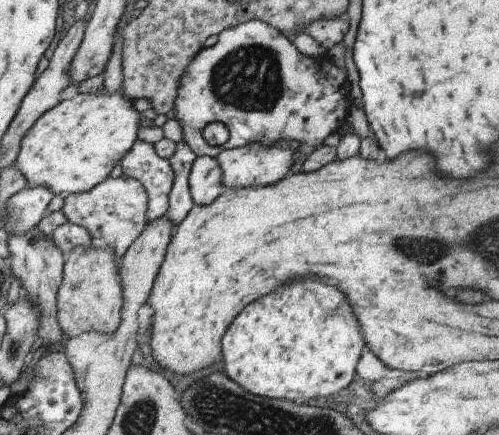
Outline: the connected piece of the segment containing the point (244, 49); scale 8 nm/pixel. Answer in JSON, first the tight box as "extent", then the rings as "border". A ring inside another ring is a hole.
{"extent":[171,19,350,159],"border":[[[248,19],[241,24],[236,24],[235,26],[230,26],[225,30],[222,30],[217,35],[217,41],[211,47],[202,48],[195,56],[194,59],[188,64],[186,71],[183,73],[183,76],[180,78],[179,86],[177,89],[176,99],[173,103],[173,109],[171,117],[176,119],[180,124],[180,129],[182,129],[182,138],[181,141],[184,142],[188,149],[192,151],[195,156],[210,156],[215,157],[223,149],[235,148],[244,144],[250,144],[252,142],[256,144],[277,144],[280,140],[283,143],[298,143],[297,150],[293,159],[299,155],[308,155],[312,153],[312,147],[320,146],[327,144],[336,137],[336,131],[342,126],[342,123],[345,123],[345,117],[348,114],[348,108],[350,106],[350,98],[348,96],[348,89],[346,89],[346,81],[344,81],[344,71],[337,69],[330,60],[324,56],[312,58],[310,56],[305,56],[300,54],[286,37],[270,27],[268,24],[261,22],[260,20]],[[211,121],[220,121],[226,125],[229,131],[228,140],[219,146],[210,146],[202,138],[202,129]]]}

